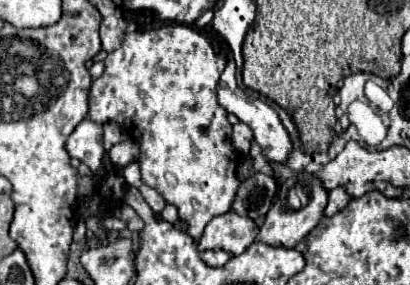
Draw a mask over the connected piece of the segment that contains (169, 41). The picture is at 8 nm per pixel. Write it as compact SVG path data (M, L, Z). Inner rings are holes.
M162 25L158 29L152 29L152 31L126 31L124 33L124 39L122 39L122 45L108 53L108 57L104 59L104 73L92 81L92 87L90 87L90 95L88 95L88 119L92 121L116 121L118 125L122 125L128 135L140 143L140 169L142 169L142 181L150 187L154 187L164 199L166 203L172 203L178 207L178 213L180 213L180 219L188 223L188 233L194 237L194 239L200 239L206 223L216 217L216 215L222 215L228 211L228 207L232 205L232 199L236 195L236 187L240 185L238 177L236 177L236 151L232 147L232 125L228 123L228 113L224 111L224 107L218 105L218 99L216 99L216 85L218 85L218 79L222 75L226 67L226 57L222 53L216 53L212 43L202 35L198 33L196 29L188 27L188 25Z

